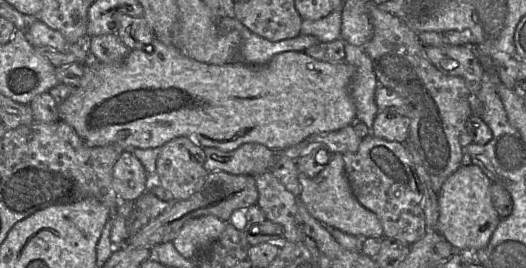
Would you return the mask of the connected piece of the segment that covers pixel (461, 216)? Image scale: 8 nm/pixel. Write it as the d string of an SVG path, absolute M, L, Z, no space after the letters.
M476 165L461 166L450 175L437 193L439 218L436 231L454 248L474 250L484 248L501 221L491 199L491 180Z

